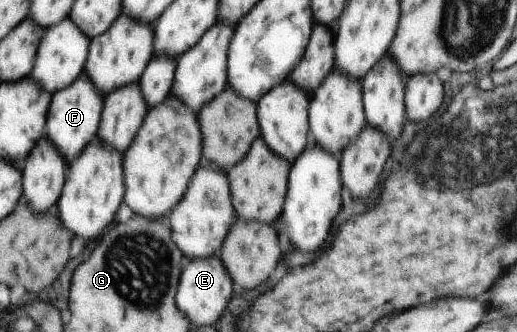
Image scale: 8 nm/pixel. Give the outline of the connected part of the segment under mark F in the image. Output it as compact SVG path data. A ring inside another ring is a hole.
M82 74L74 84L53 95L46 135L52 142L56 142L56 147L59 148L63 158L71 161L78 157L83 149L96 138L99 121L102 120L103 101L104 96L100 94L95 83L88 78L88 74Z

